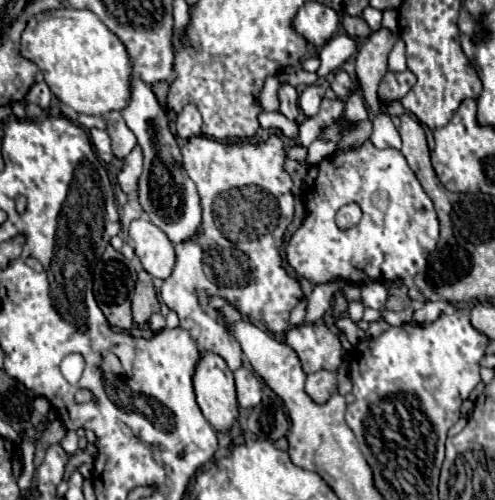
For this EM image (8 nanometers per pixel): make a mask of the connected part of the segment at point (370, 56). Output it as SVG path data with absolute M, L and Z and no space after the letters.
M381 27L367 37L367 41L361 45L357 53L355 75L359 79L361 93L365 97L369 119L377 117L377 113L381 111L381 101L377 97L377 85L387 73L387 55L393 49L395 41L397 41L395 35L389 29Z

